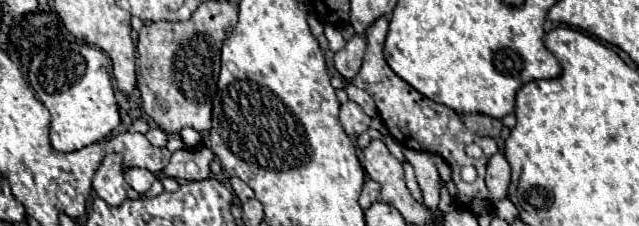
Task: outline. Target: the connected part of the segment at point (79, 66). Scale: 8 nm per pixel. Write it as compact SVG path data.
M61 42L55 48L41 50L29 66L29 84L51 112L51 146L59 152L81 150L101 142L119 126L119 106L111 86L111 58L89 44Z

